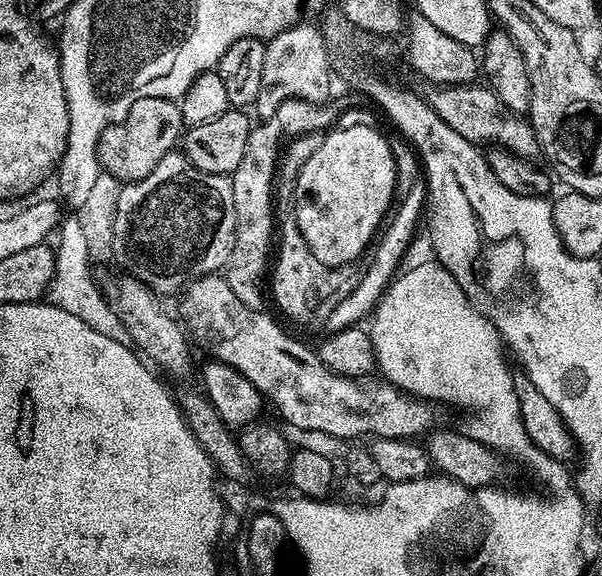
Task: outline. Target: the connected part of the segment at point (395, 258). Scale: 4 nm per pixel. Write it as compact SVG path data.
M418 177L408 189L402 203L395 208L393 215L391 216L391 223L385 226L379 241L377 242L375 257L368 269L364 279L358 285L358 288L354 290L339 307L332 312L330 320L326 322L325 328L329 332L338 332L340 330L351 328L356 324L359 324L365 316L366 318L377 308L377 304L381 301L383 294L390 287L391 283L399 267L401 266L402 257L404 251L407 250L408 243L414 238L414 234L418 231L418 221L420 215L424 213L426 204L428 201L428 190L425 180Z

